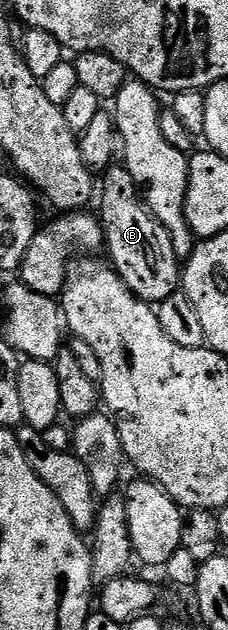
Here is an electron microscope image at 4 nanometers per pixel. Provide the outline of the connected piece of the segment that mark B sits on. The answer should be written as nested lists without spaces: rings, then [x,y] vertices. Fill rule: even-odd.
[[[119,164],[112,165],[102,171],[103,183],[97,186],[97,202],[99,198],[99,210],[97,217],[103,223],[103,240],[105,251],[111,259],[110,265],[122,282],[129,287],[132,292],[143,302],[158,304],[169,296],[173,296],[181,286],[181,260],[173,252],[173,240],[159,221],[149,213],[144,199],[137,193],[134,180],[129,176],[129,172]]]

